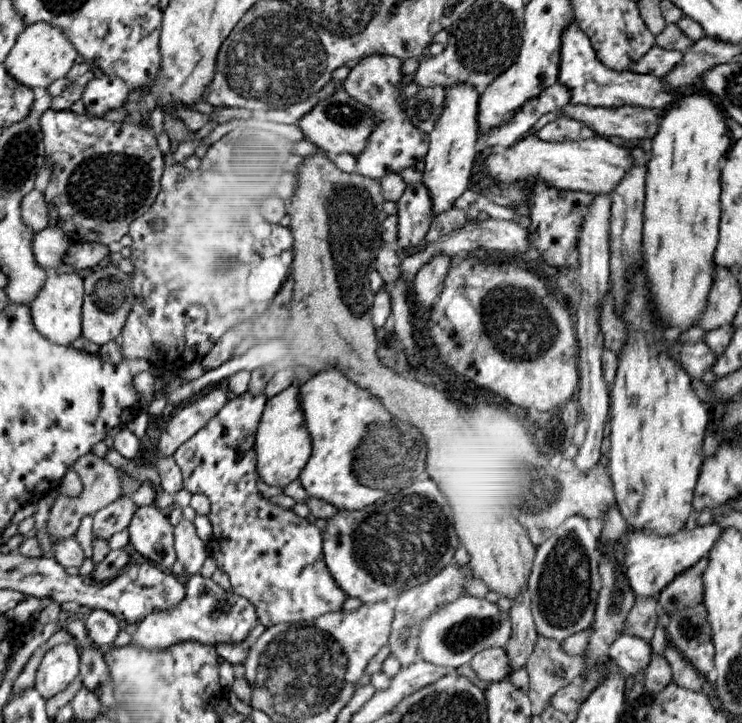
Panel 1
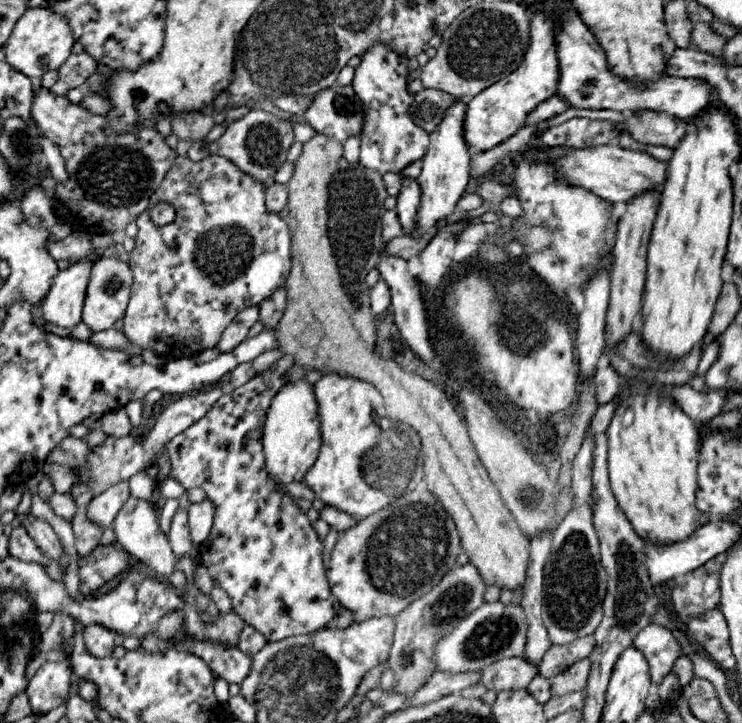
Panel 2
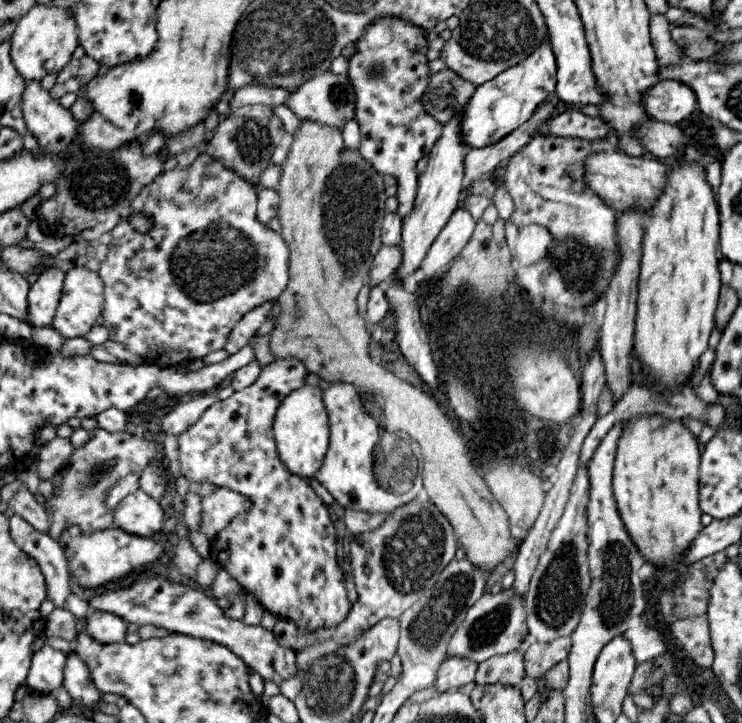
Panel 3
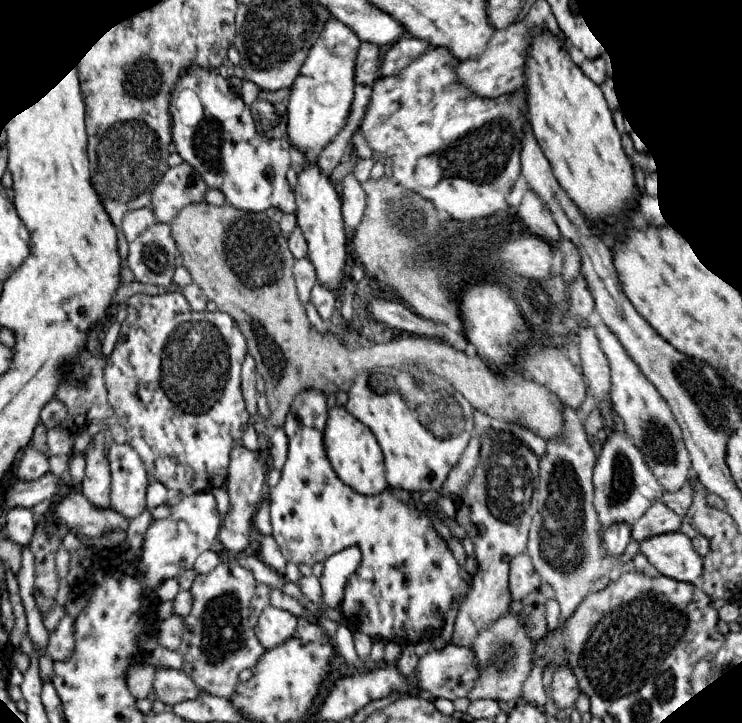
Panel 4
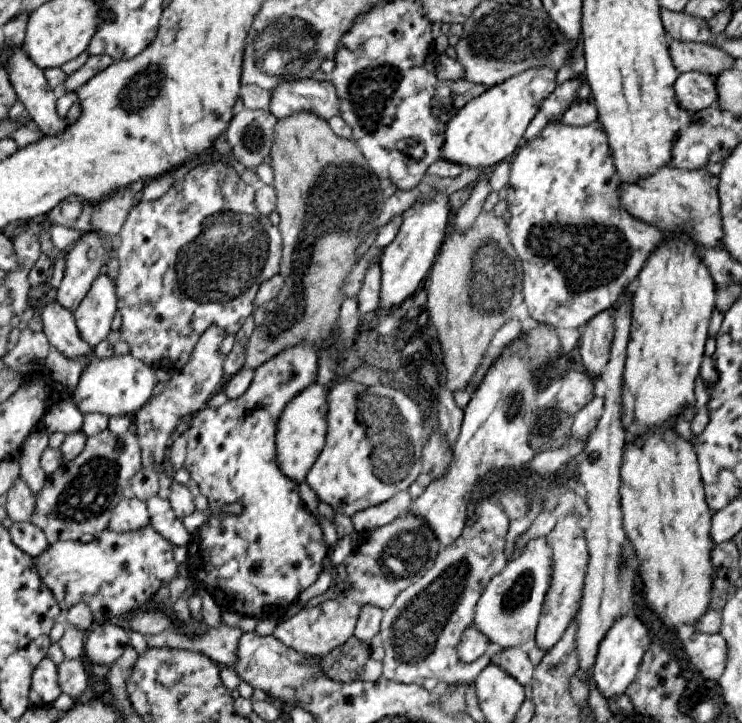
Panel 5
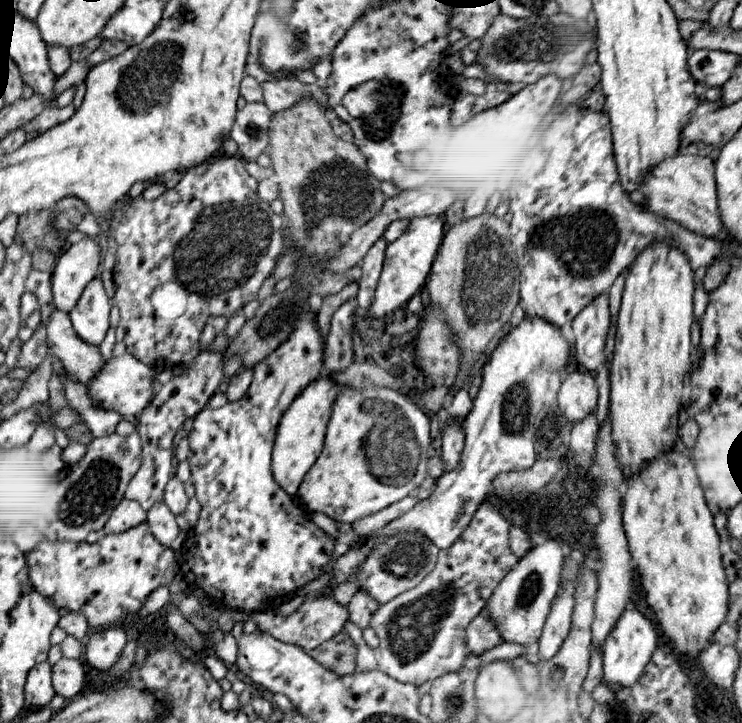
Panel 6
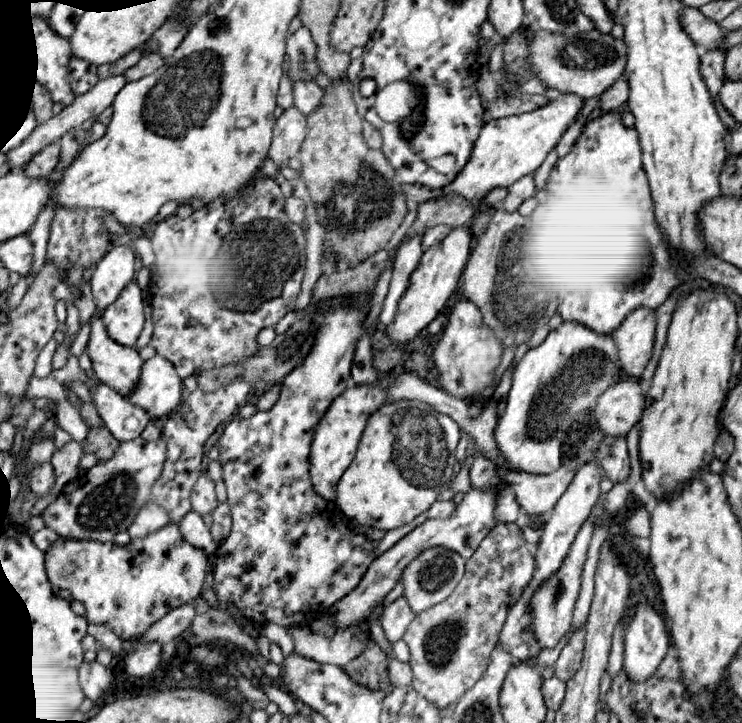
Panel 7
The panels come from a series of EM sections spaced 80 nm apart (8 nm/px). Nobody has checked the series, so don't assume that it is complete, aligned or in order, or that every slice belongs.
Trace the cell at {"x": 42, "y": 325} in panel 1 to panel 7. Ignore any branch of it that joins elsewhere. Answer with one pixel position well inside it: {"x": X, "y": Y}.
{"x": 115, "y": 271}

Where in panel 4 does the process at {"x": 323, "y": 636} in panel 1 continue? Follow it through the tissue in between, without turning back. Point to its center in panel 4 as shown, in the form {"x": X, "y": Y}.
{"x": 505, "y": 651}

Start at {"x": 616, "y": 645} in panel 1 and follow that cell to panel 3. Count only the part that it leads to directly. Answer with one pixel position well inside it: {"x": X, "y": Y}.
{"x": 646, "y": 645}

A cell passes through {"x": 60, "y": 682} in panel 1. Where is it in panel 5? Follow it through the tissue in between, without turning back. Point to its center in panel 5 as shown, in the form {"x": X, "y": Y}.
{"x": 45, "y": 685}

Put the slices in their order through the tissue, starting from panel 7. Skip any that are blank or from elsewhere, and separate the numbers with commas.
7, 6, 5, 4, 3, 2, 1

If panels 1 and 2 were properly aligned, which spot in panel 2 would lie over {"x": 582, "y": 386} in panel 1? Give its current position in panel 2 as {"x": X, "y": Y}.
{"x": 578, "y": 393}

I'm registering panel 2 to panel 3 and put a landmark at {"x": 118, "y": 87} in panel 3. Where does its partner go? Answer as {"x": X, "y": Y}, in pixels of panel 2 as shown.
{"x": 123, "y": 85}

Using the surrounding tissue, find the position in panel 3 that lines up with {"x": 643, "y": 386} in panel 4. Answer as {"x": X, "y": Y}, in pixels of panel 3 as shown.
{"x": 576, "y": 547}

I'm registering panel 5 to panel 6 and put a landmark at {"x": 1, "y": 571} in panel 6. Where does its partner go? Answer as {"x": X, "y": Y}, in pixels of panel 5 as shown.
{"x": 0, "y": 569}

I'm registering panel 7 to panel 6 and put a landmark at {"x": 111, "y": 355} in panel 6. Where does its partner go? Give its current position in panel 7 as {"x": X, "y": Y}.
{"x": 142, "y": 360}

